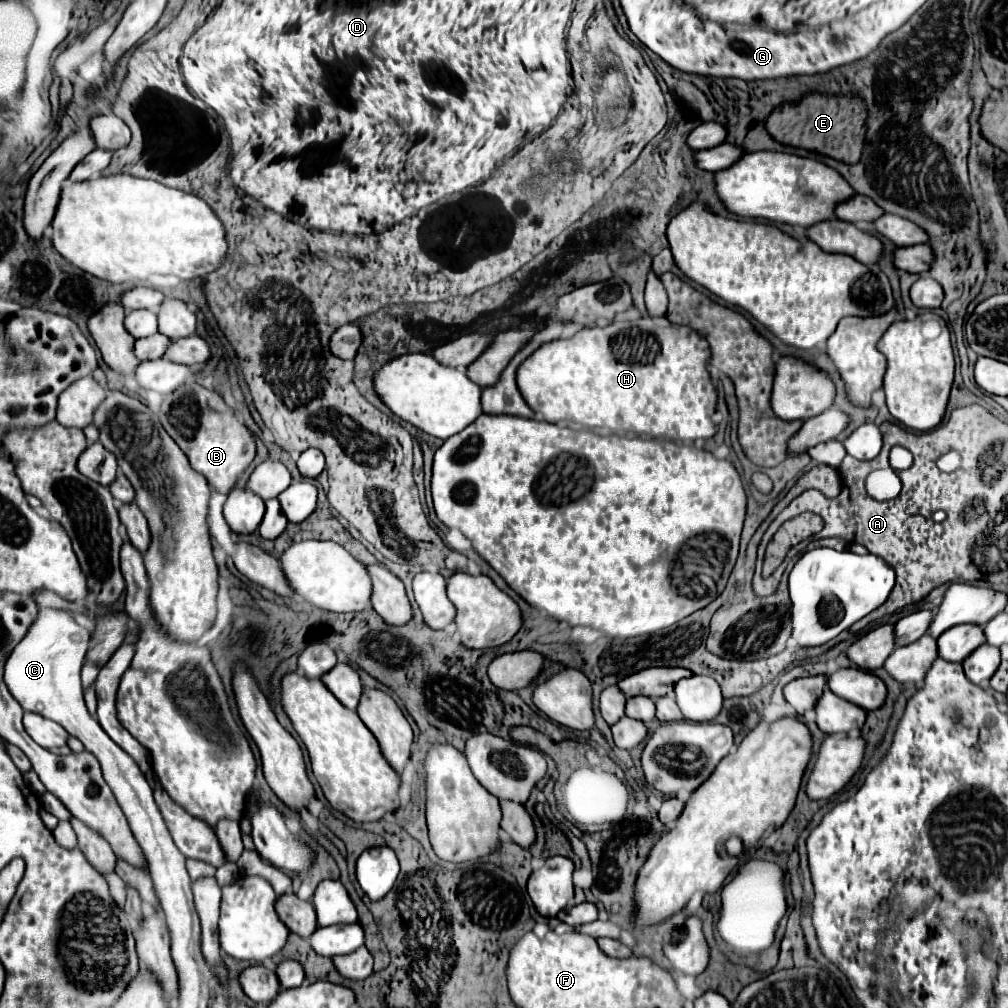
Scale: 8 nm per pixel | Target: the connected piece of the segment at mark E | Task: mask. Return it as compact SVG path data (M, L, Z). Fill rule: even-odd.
M809 94L799 104L783 104L767 118L769 134L793 148L803 148L809 152L817 152L829 156L833 160L841 160L847 164L855 164L861 156L863 136L865 136L865 110L857 98L833 98L823 94Z

